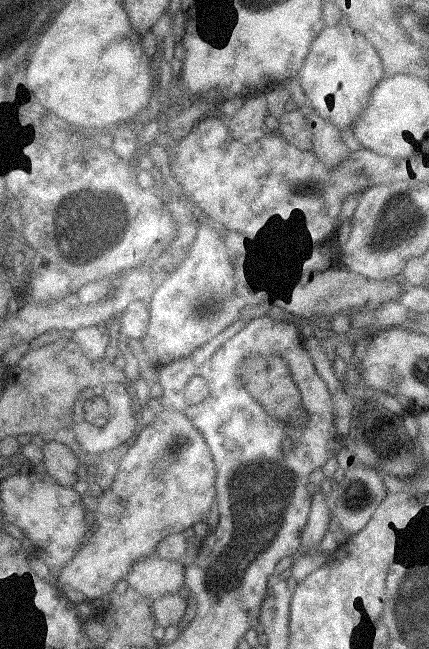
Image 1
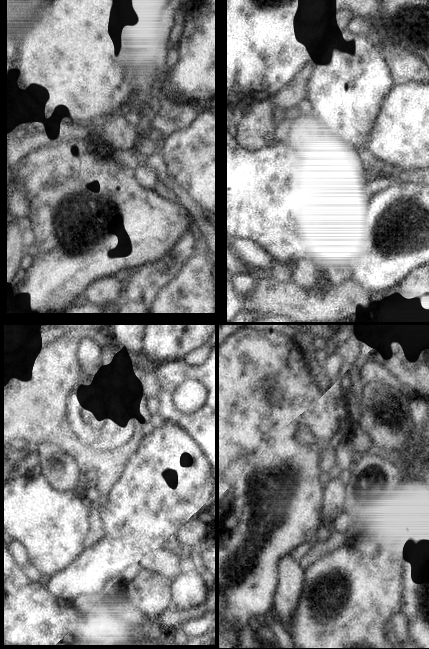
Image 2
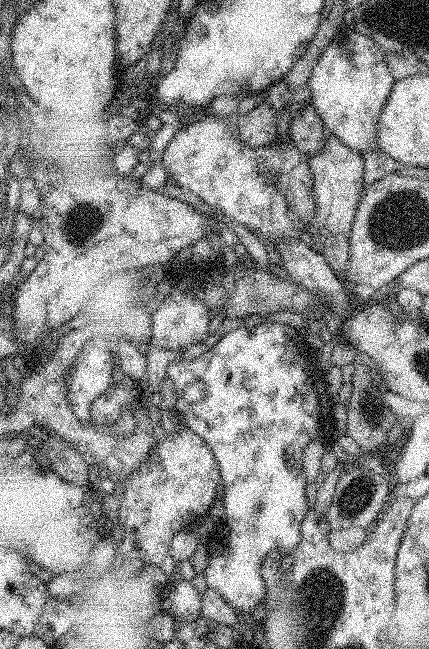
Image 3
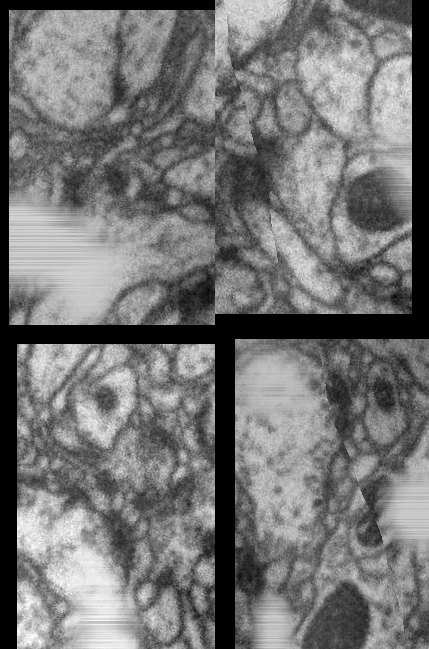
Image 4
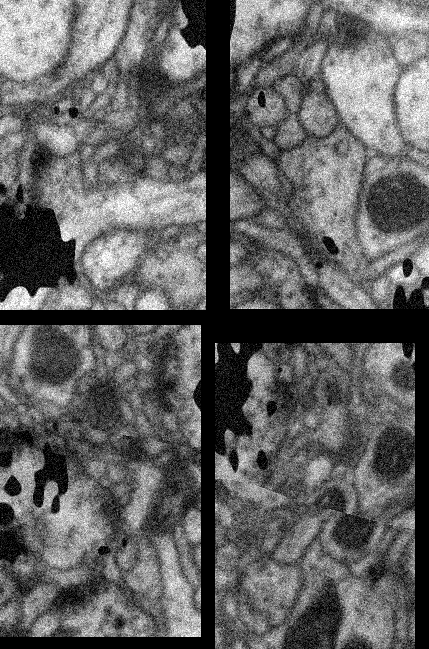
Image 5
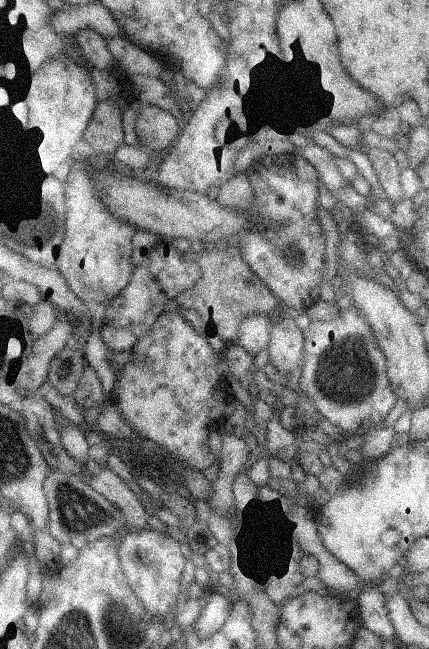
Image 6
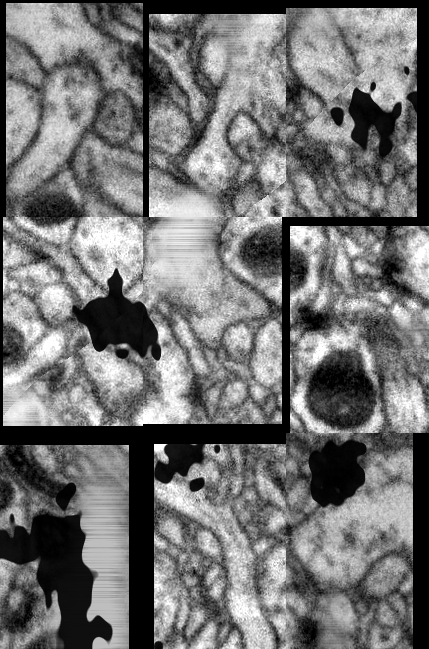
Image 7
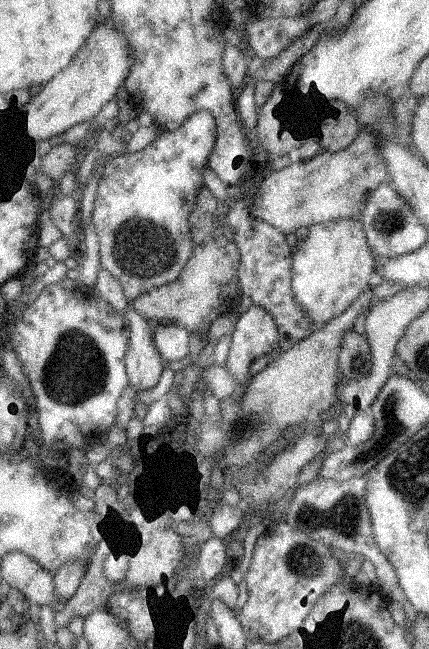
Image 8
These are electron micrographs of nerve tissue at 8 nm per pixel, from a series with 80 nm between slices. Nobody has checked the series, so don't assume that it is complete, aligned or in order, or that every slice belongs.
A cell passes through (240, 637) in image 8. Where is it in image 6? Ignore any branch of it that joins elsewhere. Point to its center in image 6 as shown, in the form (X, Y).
(213, 615)

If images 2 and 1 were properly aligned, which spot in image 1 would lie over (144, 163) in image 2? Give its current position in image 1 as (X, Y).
(146, 166)

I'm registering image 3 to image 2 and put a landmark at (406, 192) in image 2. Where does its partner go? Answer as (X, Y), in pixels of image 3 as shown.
(403, 186)

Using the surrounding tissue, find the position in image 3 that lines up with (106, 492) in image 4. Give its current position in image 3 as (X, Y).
(87, 462)

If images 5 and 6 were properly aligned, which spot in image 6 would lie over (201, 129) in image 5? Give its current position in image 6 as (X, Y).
(202, 149)

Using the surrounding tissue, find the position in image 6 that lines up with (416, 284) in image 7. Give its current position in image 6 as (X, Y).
(425, 264)

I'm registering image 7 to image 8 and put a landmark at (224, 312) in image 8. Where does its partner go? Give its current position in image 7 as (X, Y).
(188, 314)

